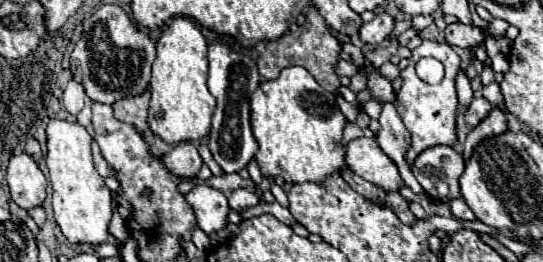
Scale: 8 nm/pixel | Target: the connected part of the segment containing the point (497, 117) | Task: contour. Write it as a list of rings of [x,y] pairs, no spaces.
[[[494,107],[490,111],[490,115],[478,125],[474,127],[468,137],[466,137],[466,143],[464,143],[464,161],[470,159],[472,155],[472,149],[482,141],[482,139],[488,139],[488,137],[496,137],[496,135],[502,135],[506,131],[506,111],[500,111],[498,107]]]

